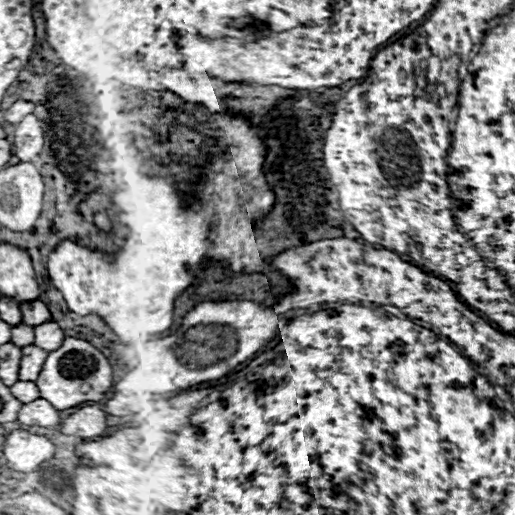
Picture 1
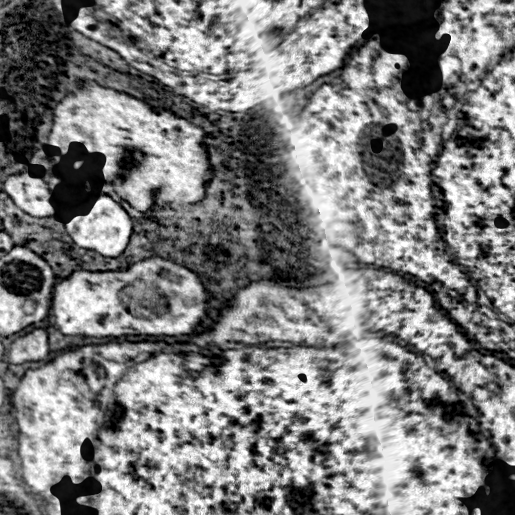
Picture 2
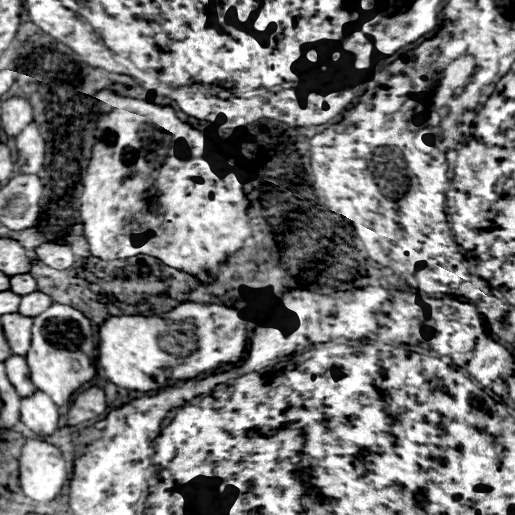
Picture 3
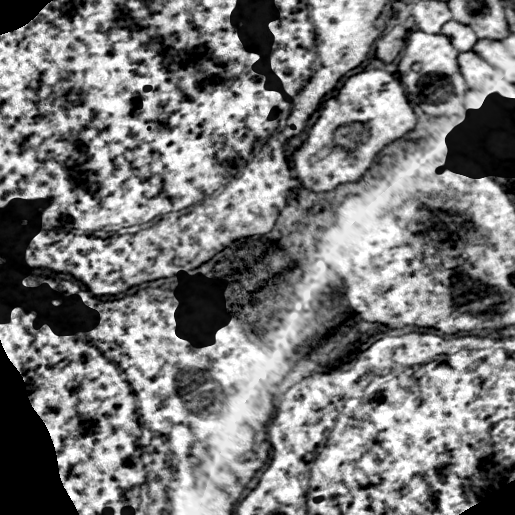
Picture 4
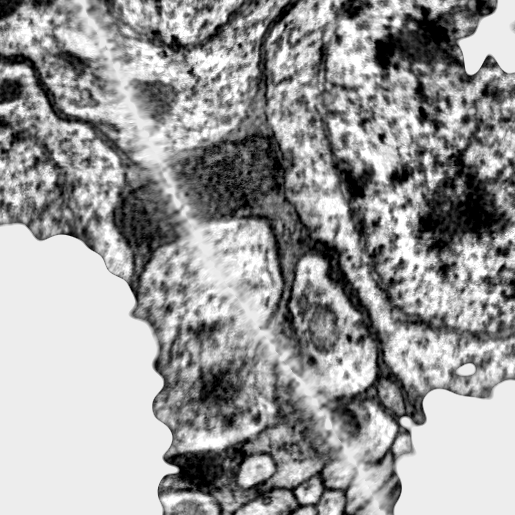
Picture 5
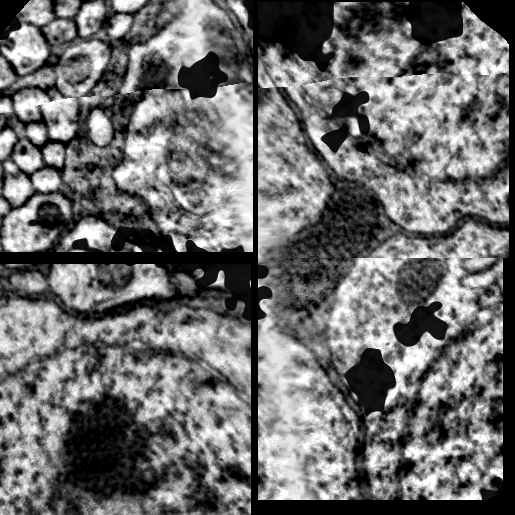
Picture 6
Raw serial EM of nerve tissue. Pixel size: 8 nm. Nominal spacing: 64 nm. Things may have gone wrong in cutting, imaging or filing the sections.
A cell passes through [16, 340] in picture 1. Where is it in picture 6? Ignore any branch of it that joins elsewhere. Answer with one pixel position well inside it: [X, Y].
[26, 155]

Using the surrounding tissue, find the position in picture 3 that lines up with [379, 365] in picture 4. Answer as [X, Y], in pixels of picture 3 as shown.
[240, 108]

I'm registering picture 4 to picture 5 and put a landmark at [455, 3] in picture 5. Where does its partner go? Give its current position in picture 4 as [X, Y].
[14, 152]

